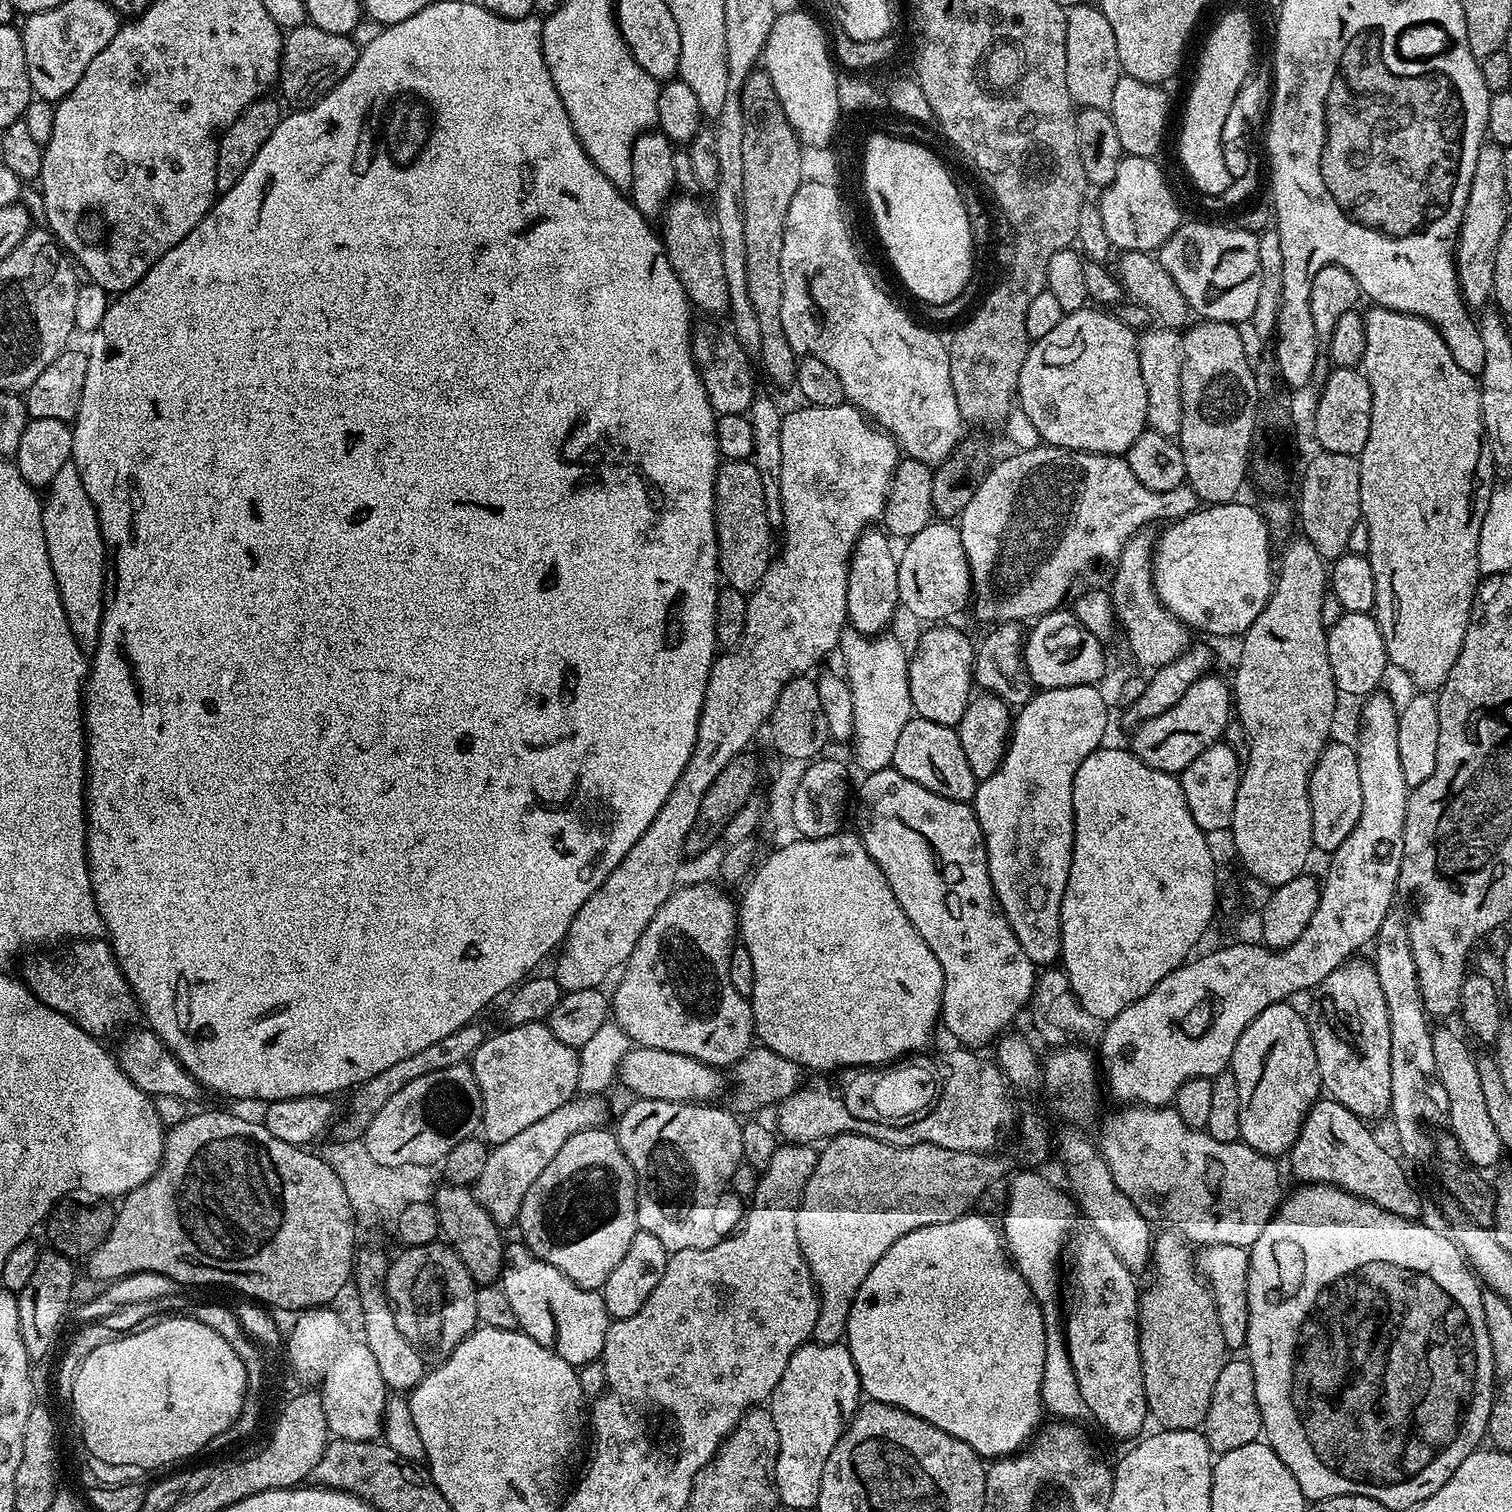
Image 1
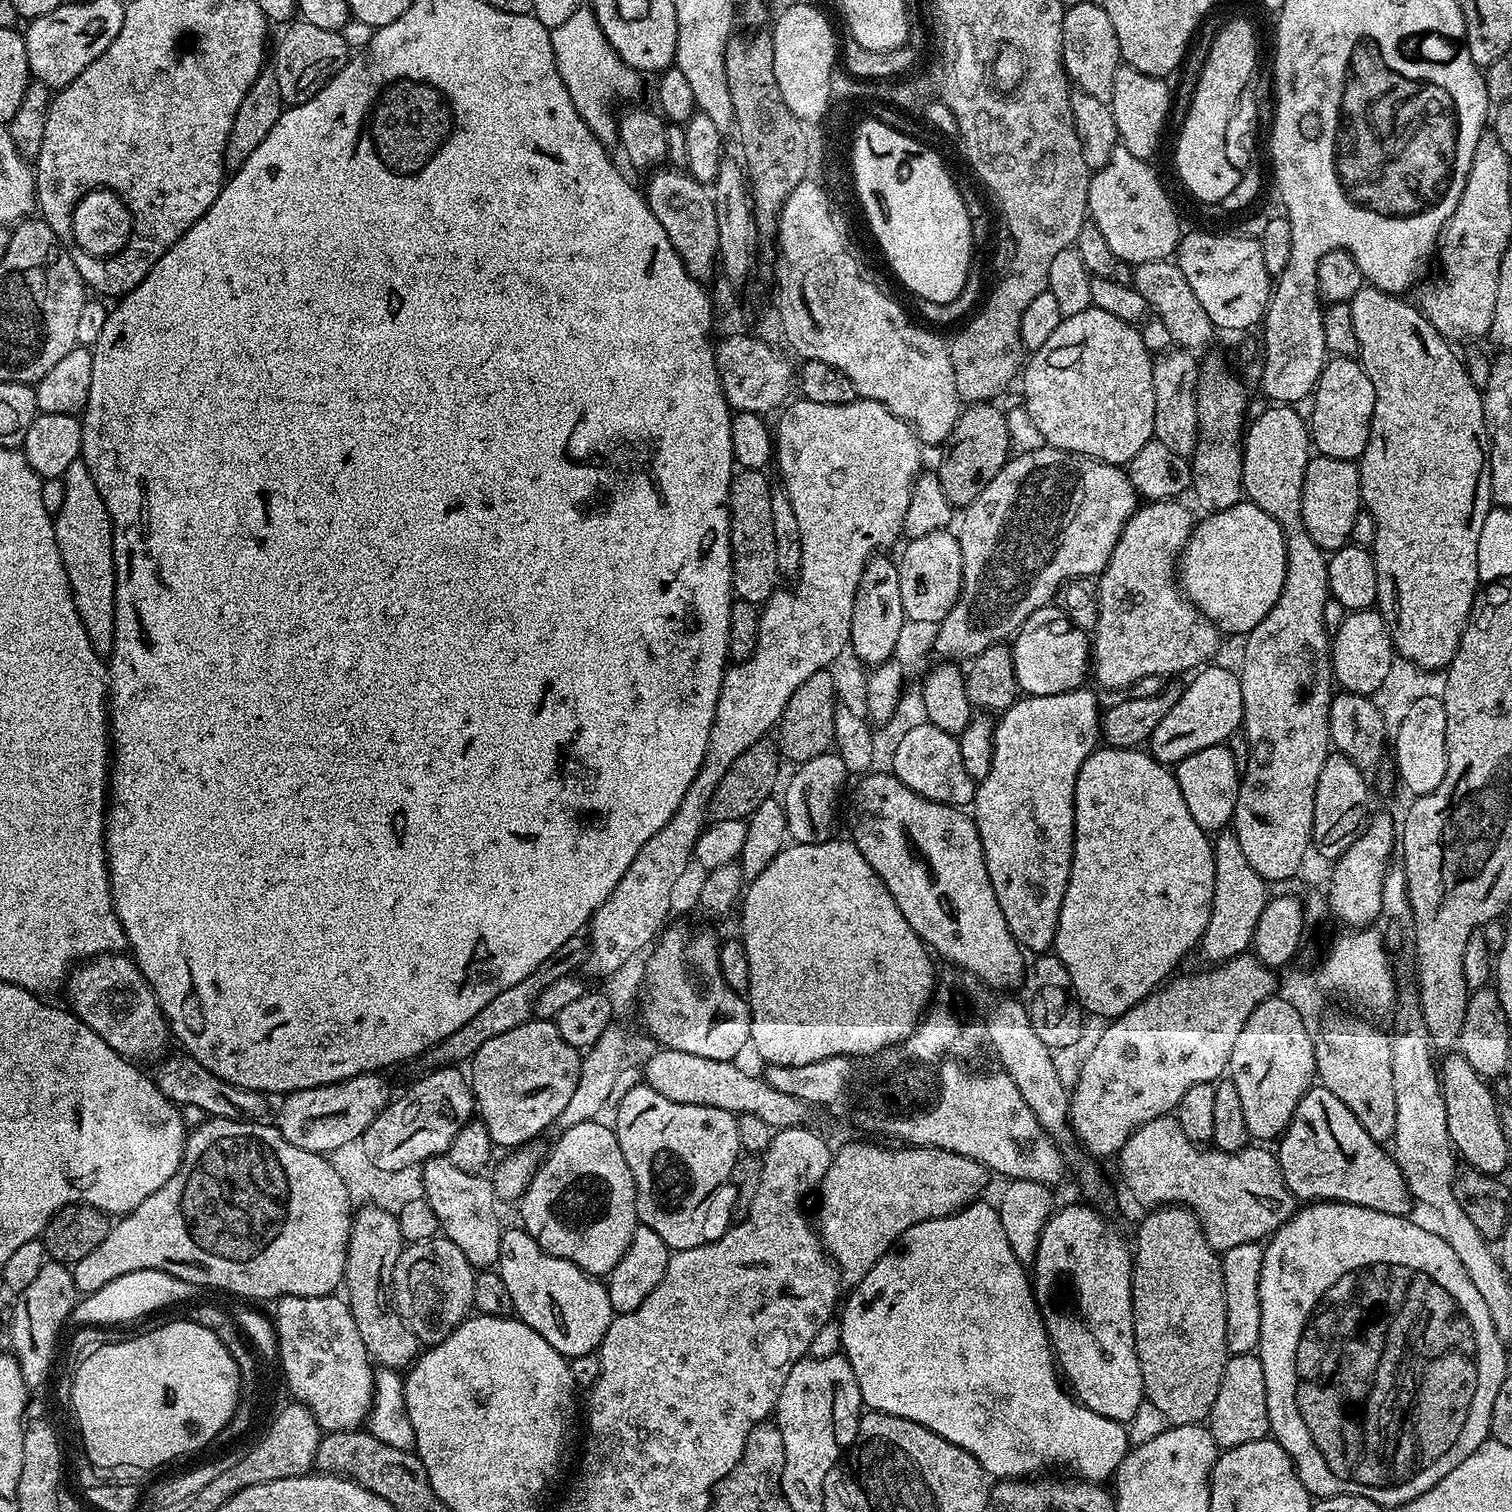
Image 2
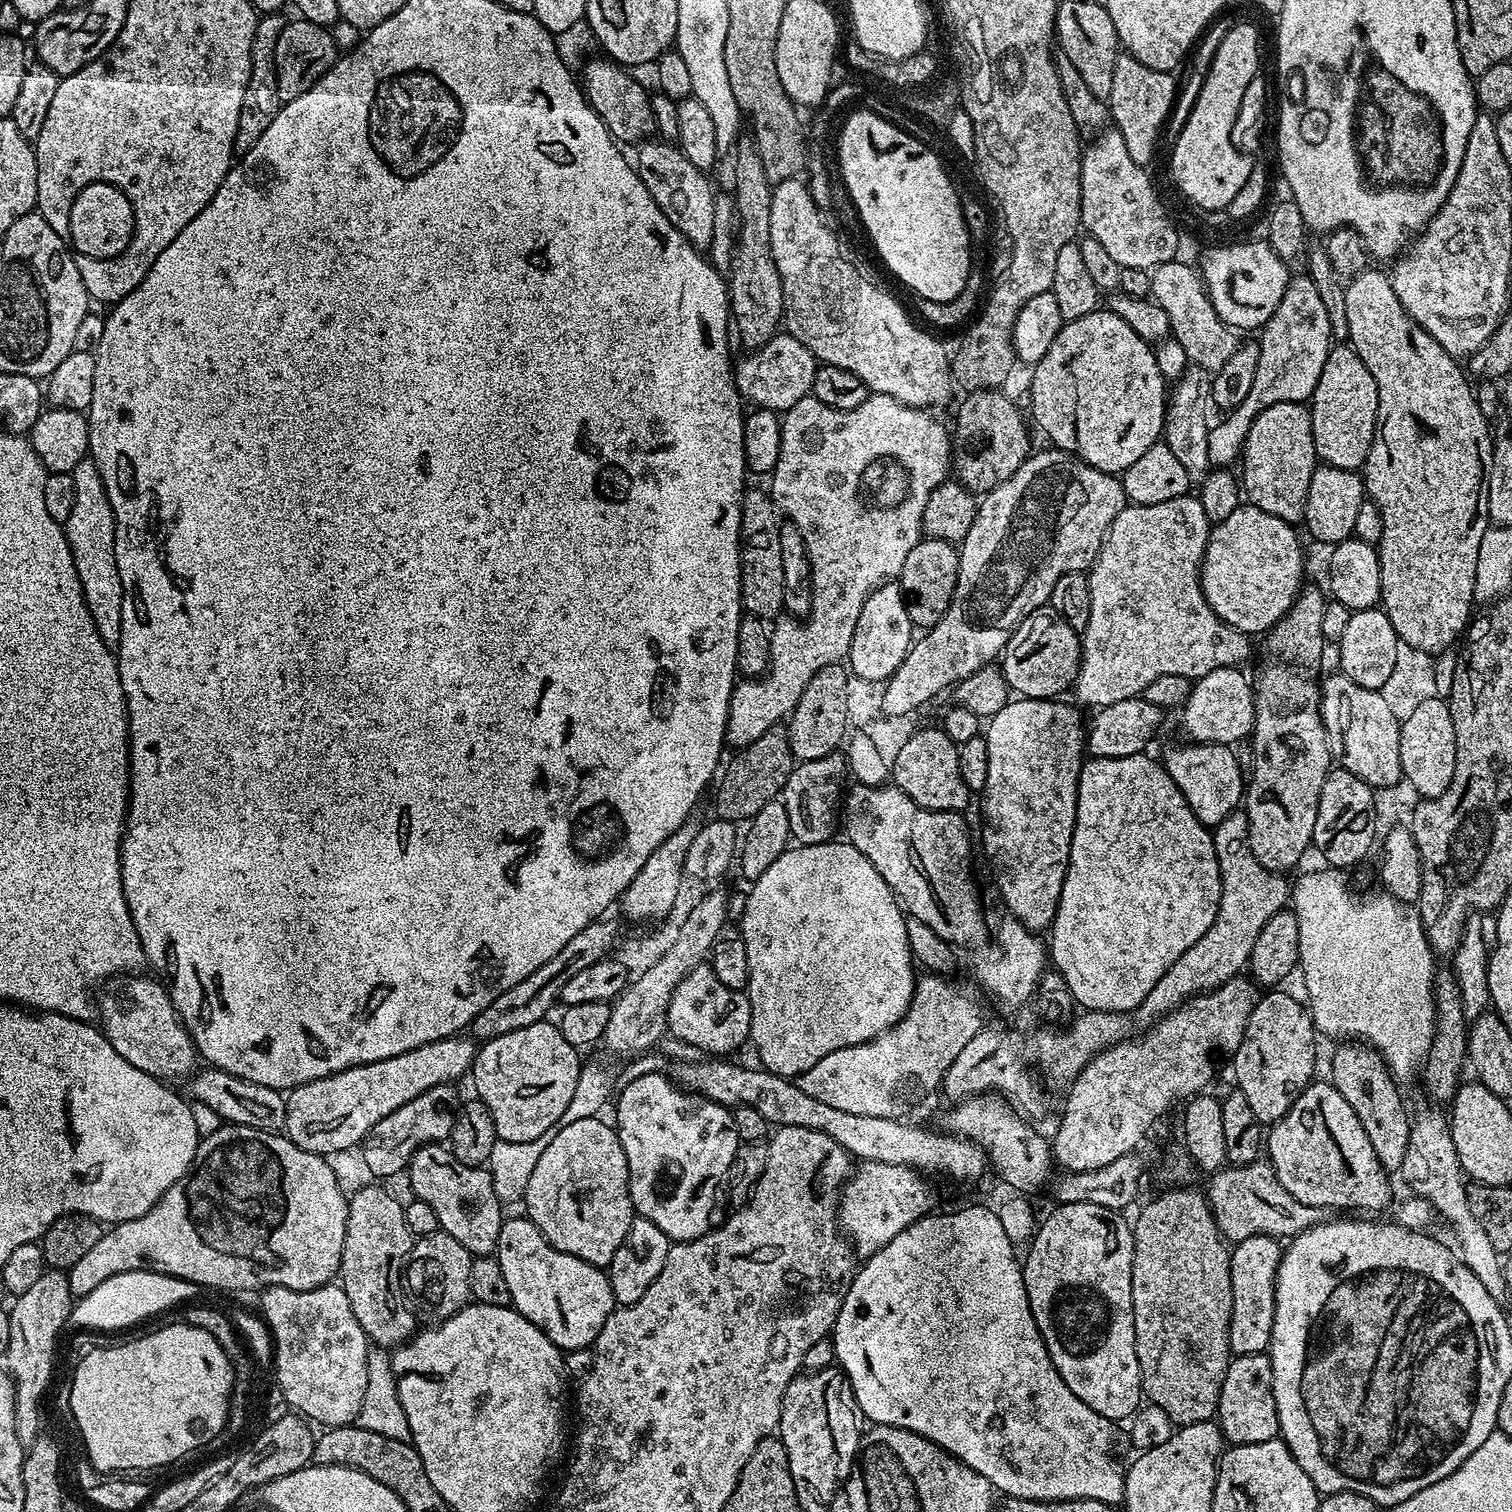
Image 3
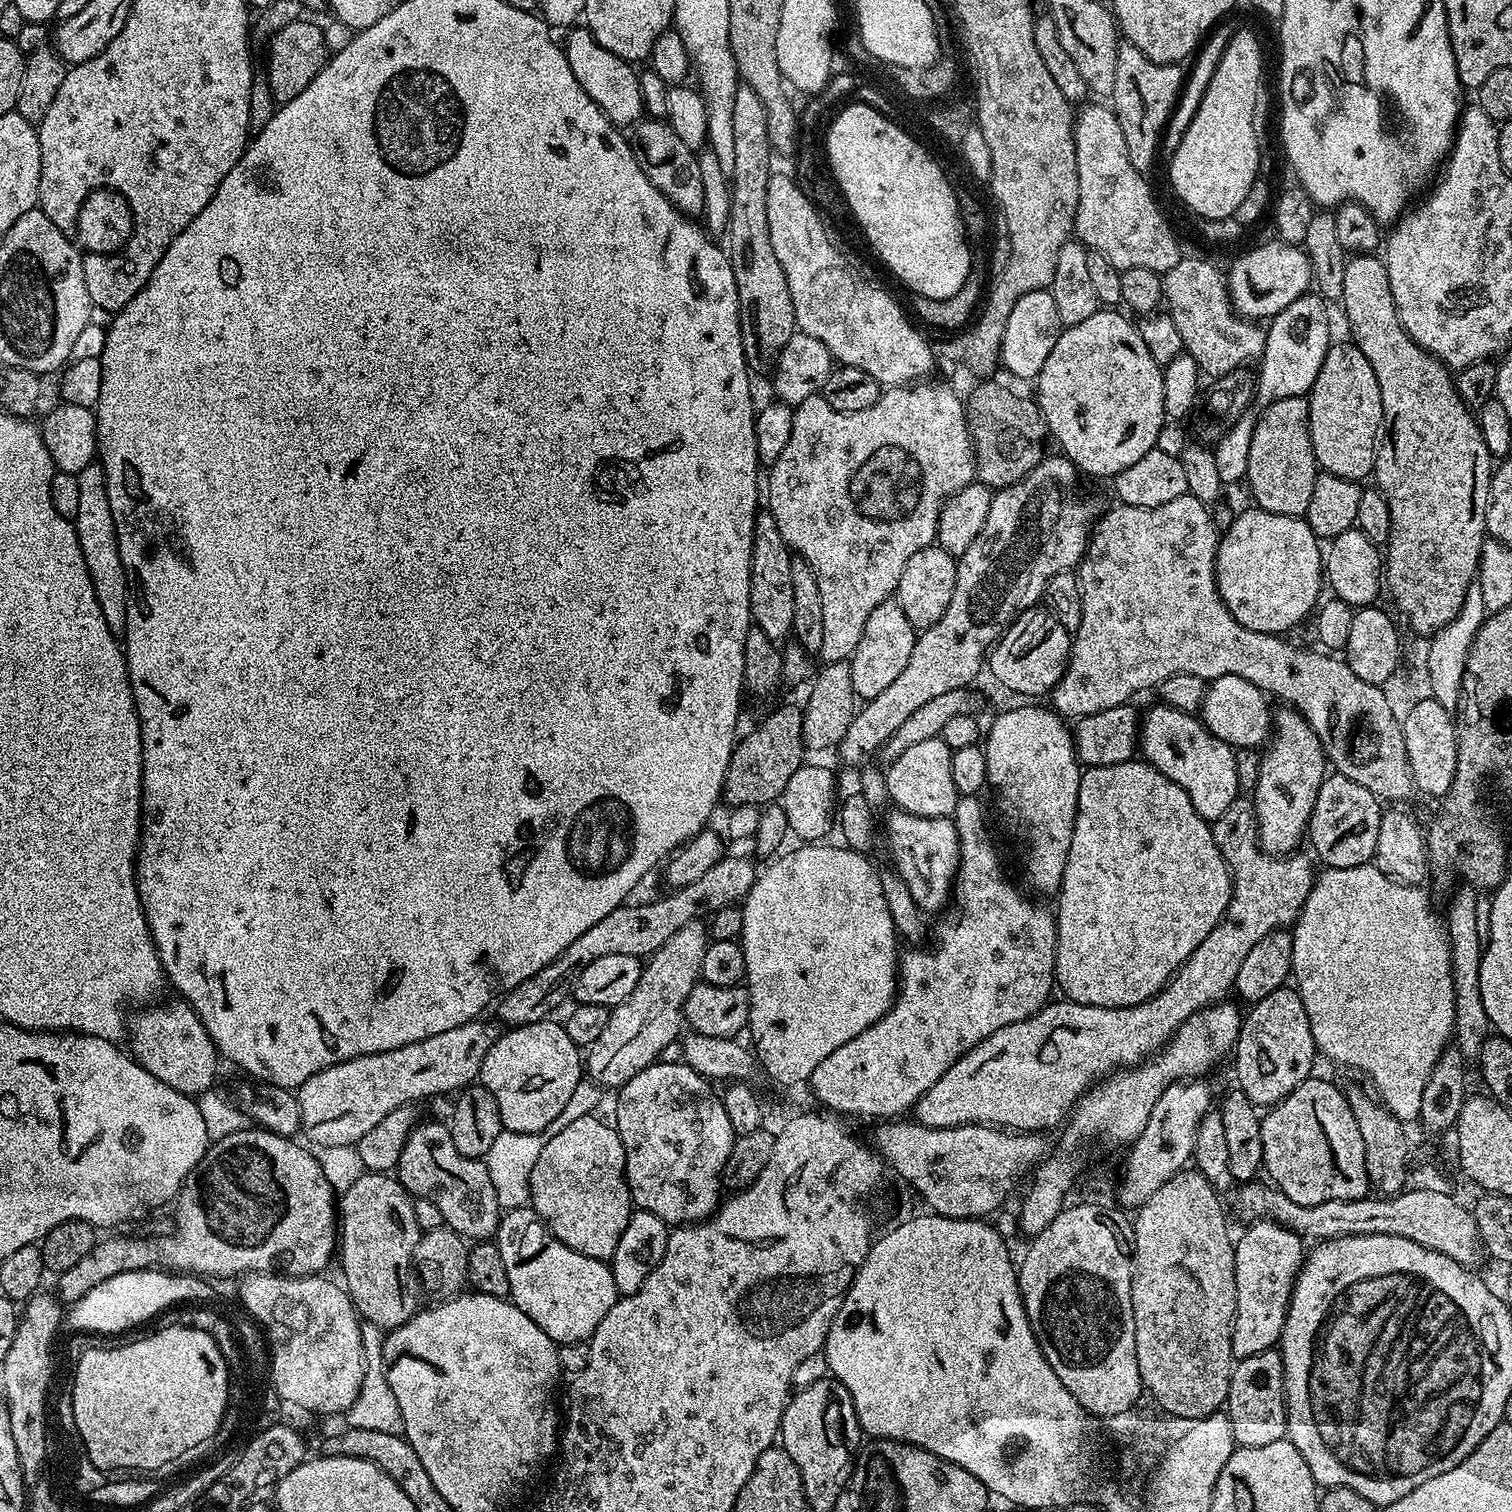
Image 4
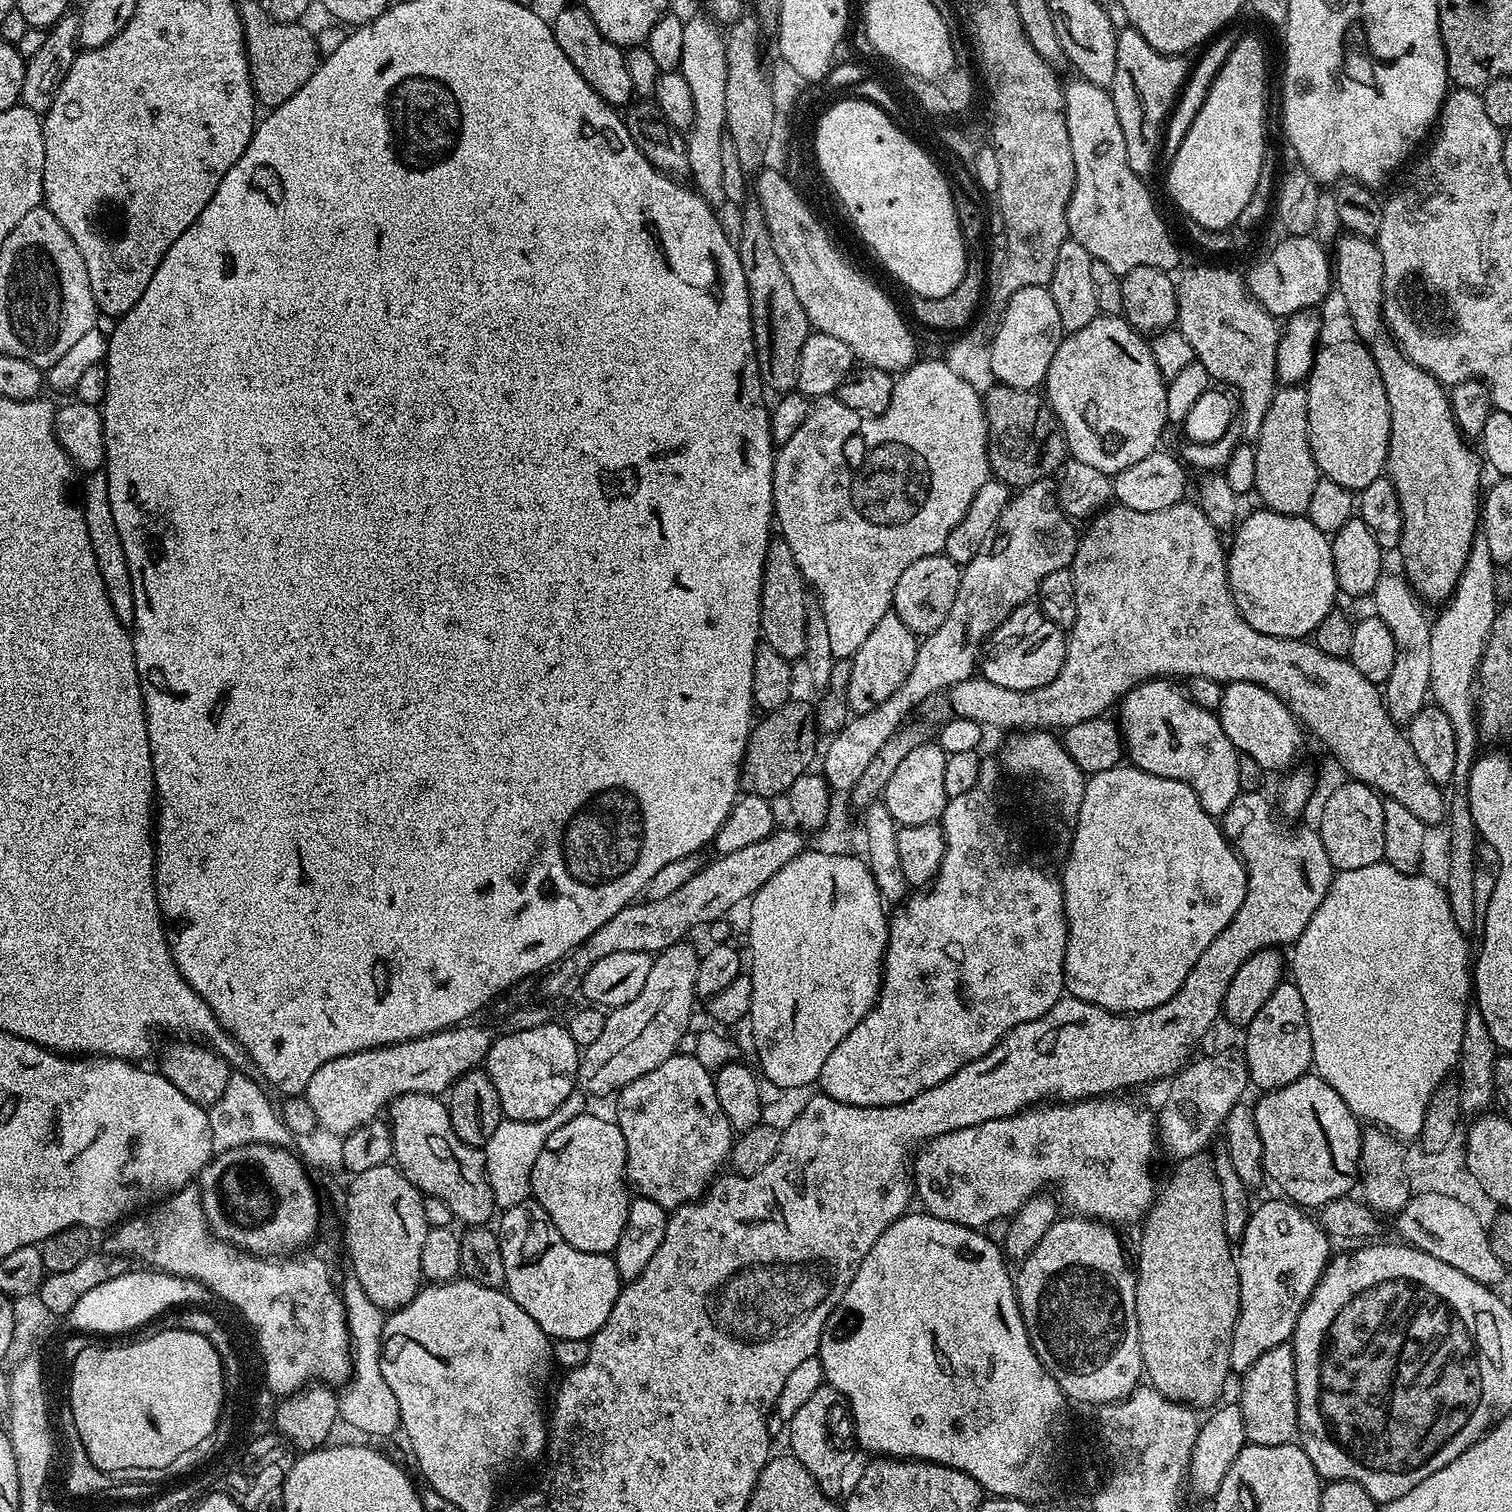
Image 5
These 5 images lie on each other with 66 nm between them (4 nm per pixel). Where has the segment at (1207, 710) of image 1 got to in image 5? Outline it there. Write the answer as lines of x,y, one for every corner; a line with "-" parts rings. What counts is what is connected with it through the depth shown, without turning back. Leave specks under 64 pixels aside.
1250,682
1225,684
1218,715
1222,730
1226,730
1226,738
1230,738
1237,753
1254,758
1265,773
1272,774
1279,768
1287,769
1297,763
1296,755
1304,748
1305,729
1292,711
1274,694
1270,694
1270,690

